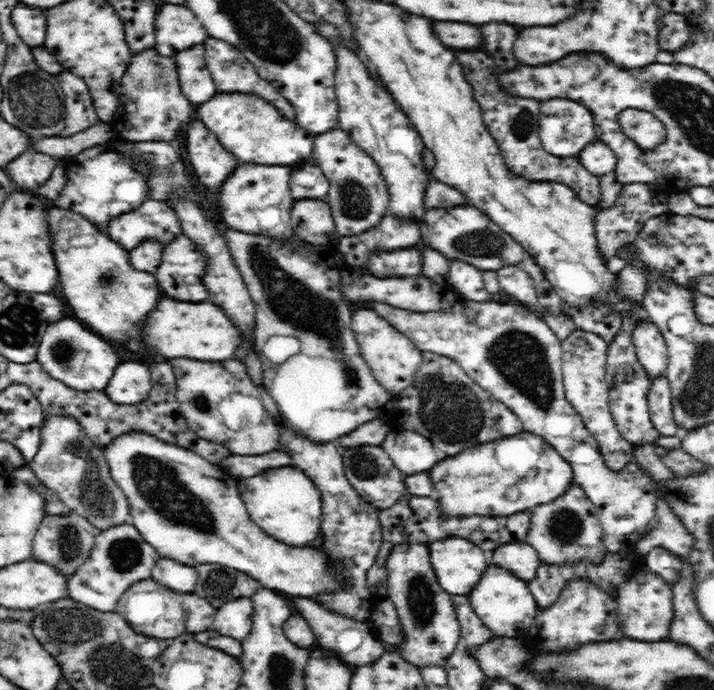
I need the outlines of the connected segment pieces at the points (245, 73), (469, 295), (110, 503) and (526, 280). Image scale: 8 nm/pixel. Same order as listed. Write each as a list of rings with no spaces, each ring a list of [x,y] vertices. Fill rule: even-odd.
[[[209,36],[204,41],[204,52],[206,52],[205,58],[208,70],[212,72],[212,78],[216,80],[216,92],[244,92],[244,94],[252,93],[256,96],[264,97],[270,103],[276,104],[276,108],[288,119],[295,120],[295,111],[291,104],[256,72],[253,64],[242,56],[242,52],[238,48],[234,48],[232,44],[228,44],[224,39]]]
[[[452,260],[448,282],[461,299],[471,302],[490,301],[490,293],[483,282],[483,272],[460,260]]]
[[[44,412],[39,436],[39,448],[28,464],[36,477],[59,496],[68,510],[86,517],[101,531],[112,525],[132,523],[130,504],[120,485],[113,480],[107,456],[104,455],[106,448],[84,435],[82,425],[75,417]]]
[[[504,266],[497,272],[500,290],[506,296],[514,296],[524,306],[536,308],[538,296],[530,274],[518,266]]]

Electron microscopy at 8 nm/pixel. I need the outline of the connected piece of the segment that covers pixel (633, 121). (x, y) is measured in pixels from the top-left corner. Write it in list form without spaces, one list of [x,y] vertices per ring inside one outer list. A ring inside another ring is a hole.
[[[625,108],[617,114],[622,132],[640,150],[654,150],[666,140],[667,130],[651,112],[637,108]]]

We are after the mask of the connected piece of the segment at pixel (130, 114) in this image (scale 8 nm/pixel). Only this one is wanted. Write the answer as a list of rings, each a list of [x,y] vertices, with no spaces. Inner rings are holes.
[[[154,46],[144,49],[144,52],[136,53],[131,58],[124,76],[120,79],[117,97],[119,106],[111,125],[117,135],[117,141],[172,142],[174,134],[178,138],[182,134],[182,130],[190,124],[190,120],[194,120],[192,118],[194,104],[182,94],[174,58],[158,54],[158,50]]]

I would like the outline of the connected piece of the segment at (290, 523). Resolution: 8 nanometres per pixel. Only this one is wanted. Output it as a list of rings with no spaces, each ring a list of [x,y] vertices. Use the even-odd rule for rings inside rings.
[[[301,468],[268,469],[260,476],[235,483],[249,517],[272,538],[293,547],[306,547],[319,536],[323,514],[320,489]]]

